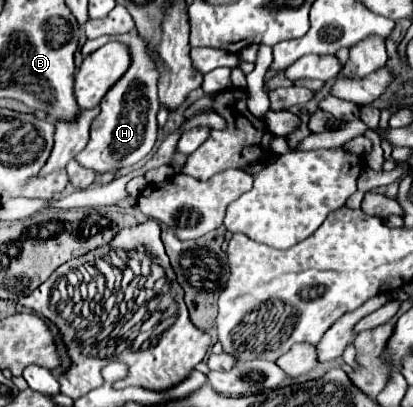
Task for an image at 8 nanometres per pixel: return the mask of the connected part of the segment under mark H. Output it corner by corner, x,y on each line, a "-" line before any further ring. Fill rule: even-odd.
131,30
129,34
119,34
117,38
93,38
87,40
81,48
83,56
95,52
99,46
117,40
123,42
129,48
131,64
129,70
111,86
111,90
101,100
101,112
93,120
91,126
91,140
87,148
75,158
81,166
95,170
97,174
103,172
117,172
121,168
133,166
141,162
153,148
157,138
157,112
159,112
159,98
157,98
157,64
153,58
153,52
149,50
149,44
137,34
137,30

